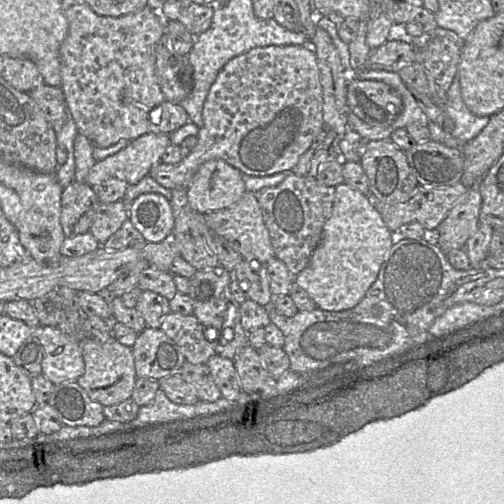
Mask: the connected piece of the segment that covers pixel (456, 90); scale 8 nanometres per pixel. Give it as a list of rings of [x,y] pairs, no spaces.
[[[457,72],[447,91],[442,109],[445,113],[442,128],[463,143],[477,137],[489,122],[488,116],[474,115],[464,104]]]

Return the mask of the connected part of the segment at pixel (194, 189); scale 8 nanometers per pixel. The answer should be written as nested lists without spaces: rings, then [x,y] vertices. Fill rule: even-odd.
[[[222,159],[203,163],[186,190],[191,207],[204,215],[236,204],[247,191],[243,173]]]

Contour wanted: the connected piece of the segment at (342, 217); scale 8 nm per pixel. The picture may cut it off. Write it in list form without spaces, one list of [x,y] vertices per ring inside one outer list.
[[[342,182],[335,187],[332,212],[326,220],[321,240],[307,266],[294,281],[308,294],[318,308],[327,311],[347,310],[357,305],[375,282],[387,252],[396,238],[367,195]]]

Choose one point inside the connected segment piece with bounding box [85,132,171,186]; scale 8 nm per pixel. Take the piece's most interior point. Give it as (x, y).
(132, 163)

